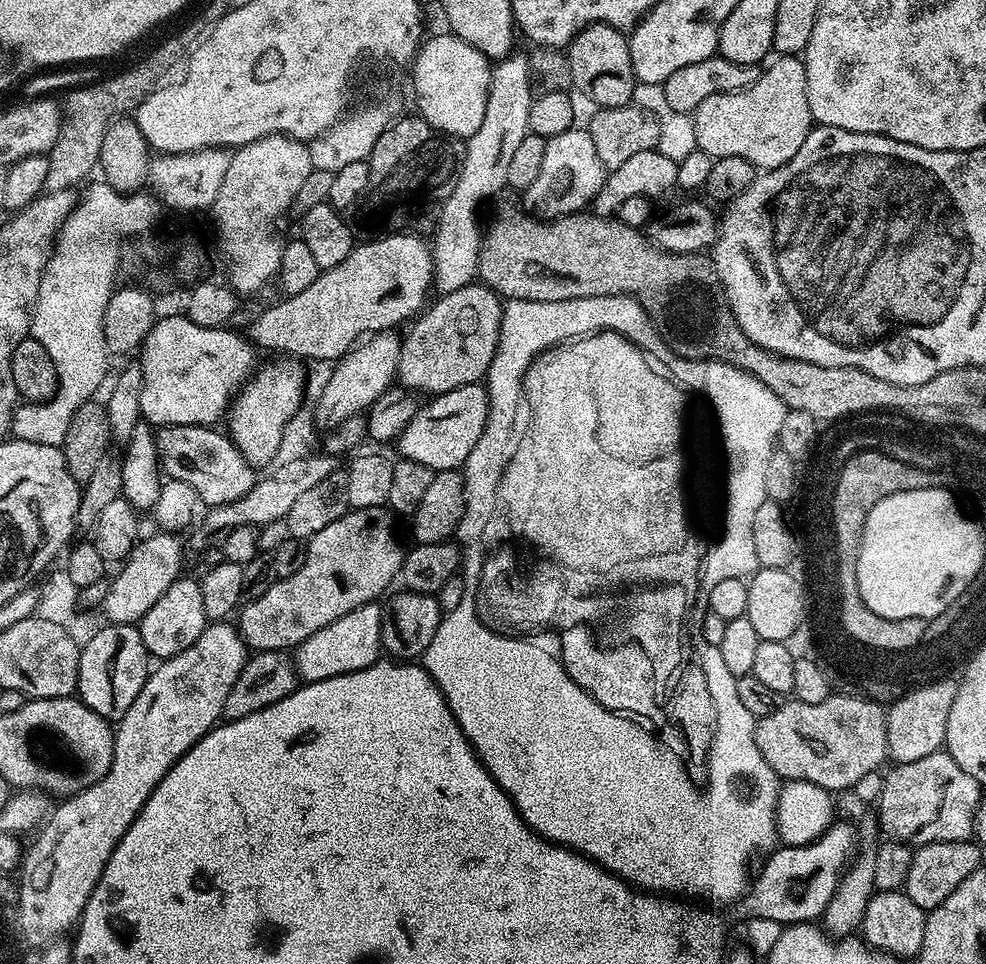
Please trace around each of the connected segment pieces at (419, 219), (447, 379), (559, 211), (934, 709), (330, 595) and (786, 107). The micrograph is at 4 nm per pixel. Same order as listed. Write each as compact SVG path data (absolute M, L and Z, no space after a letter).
M413 114L405 120L397 119L378 138L372 155L368 157L368 189L355 205L356 220L368 228L367 235L372 238L387 236L394 232L409 234L428 234L435 229L440 207L454 193L462 172L465 141L440 132L430 122Z
M480 282L445 292L436 299L440 300L433 299L411 321L409 332L403 333L396 374L405 389L421 388L427 394L441 396L443 392L485 379L492 353L496 351L502 300Z
M574 126L568 132L547 137L547 142L538 178L534 178L534 182L530 182L530 186L522 192L523 211L541 222L585 211L603 186L606 175L602 162L598 162L594 142L590 142L590 134L583 127Z
M933 680L931 683L913 688L900 699L891 701L884 721L888 756L894 758L896 764L918 762L918 758L926 758L926 754L941 751L946 734L946 722L950 718L950 706L954 706L956 685L956 682L950 680Z
M387 507L358 508L350 510L338 522L326 526L326 530L318 530L312 539L307 541L306 562L298 574L290 574L290 578L279 578L261 597L248 600L239 609L238 627L240 636L249 649L256 652L279 652L295 649L310 634L322 630L322 626L330 626L330 622L338 622L350 610L358 610L363 604L379 601L389 591L392 580L400 575L400 567L404 561L405 545L400 545L396 537L396 528L392 525L394 516Z
M777 55L775 59L776 61L769 68L765 67L761 71L758 82L754 82L754 86L744 88L741 92L713 94L691 113L699 151L713 158L718 156L746 158L746 162L750 162L758 170L771 170L790 162L790 158L794 158L794 154L802 150L802 142L806 142L814 127L810 102L806 98L804 61L800 56Z

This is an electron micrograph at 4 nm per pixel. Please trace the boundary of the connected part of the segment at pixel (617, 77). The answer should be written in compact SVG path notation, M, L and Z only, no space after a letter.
M591 24L588 28L583 28L583 30L576 35L571 44L567 47L566 55L570 62L572 88L575 89L575 91L580 91L586 99L593 100L593 105L602 108L613 108L614 106L633 103L633 92L636 91L638 81L632 69L628 36L625 35L621 29L612 28L609 24Z

